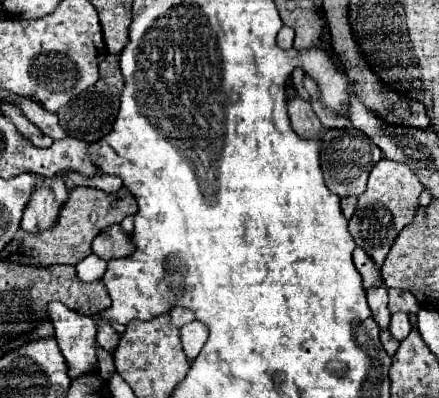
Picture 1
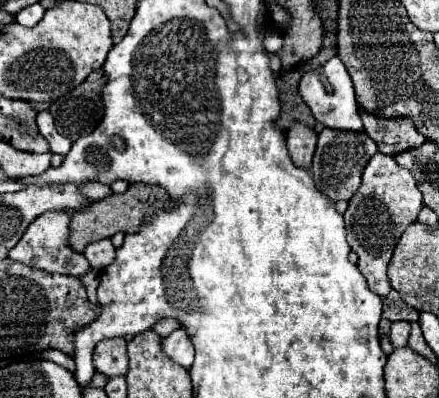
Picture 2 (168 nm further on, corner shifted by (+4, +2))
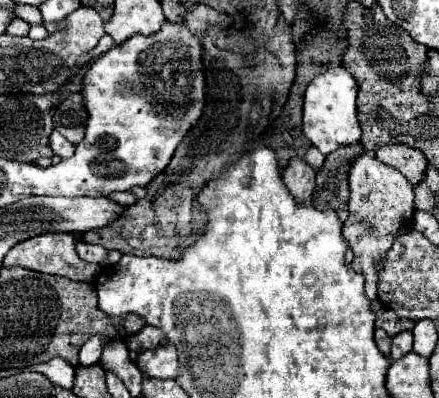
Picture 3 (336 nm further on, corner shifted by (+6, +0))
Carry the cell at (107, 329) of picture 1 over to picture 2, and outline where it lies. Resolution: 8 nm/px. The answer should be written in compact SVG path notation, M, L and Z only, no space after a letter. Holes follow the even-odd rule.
M102 339L94 349L94 367L106 377L124 375L128 367L126 339Z

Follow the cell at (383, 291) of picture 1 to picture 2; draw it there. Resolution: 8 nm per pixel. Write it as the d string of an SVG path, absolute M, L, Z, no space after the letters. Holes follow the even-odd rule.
M376 153L362 173L362 185L356 195L352 195L348 209L344 213L346 237L358 255L358 269L368 281L368 289L380 297L390 293L390 283L386 277L386 267L392 251L404 233L404 229L416 221L422 207L422 193L412 177L412 173L400 167L390 155Z

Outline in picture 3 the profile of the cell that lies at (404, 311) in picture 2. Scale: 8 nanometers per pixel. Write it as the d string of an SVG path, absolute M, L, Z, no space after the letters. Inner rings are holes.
M382 311L382 315L376 319L376 327L384 329L390 337L394 337L394 335L398 335L402 331L412 331L414 323L394 315L394 311Z

